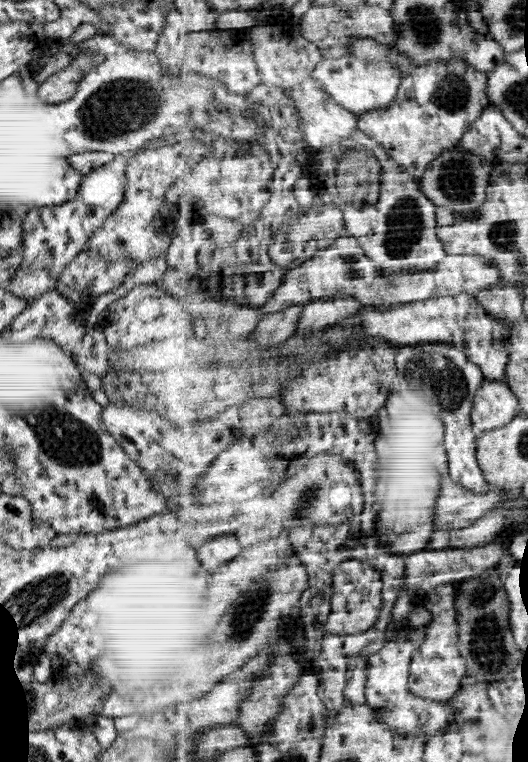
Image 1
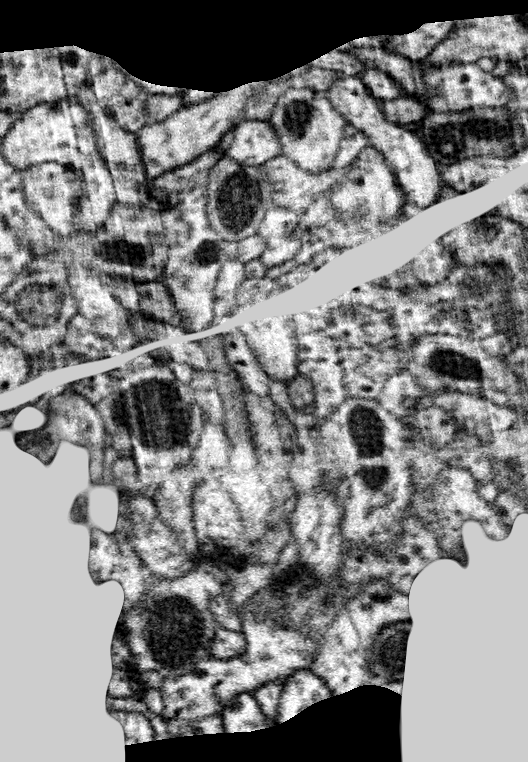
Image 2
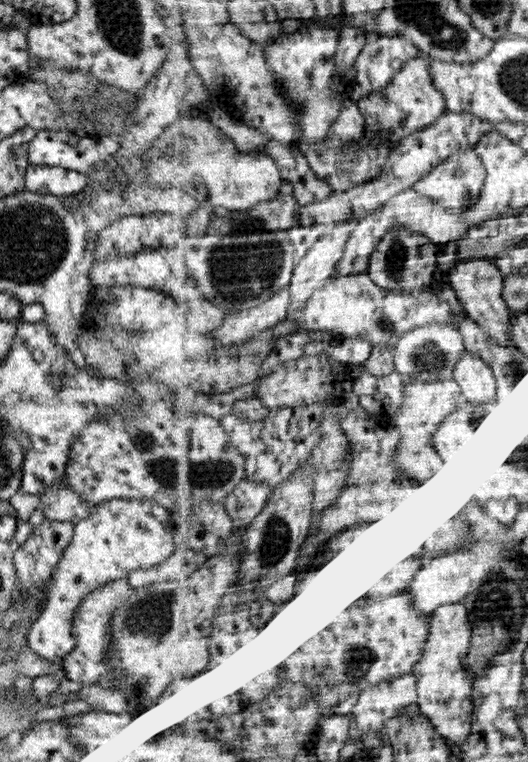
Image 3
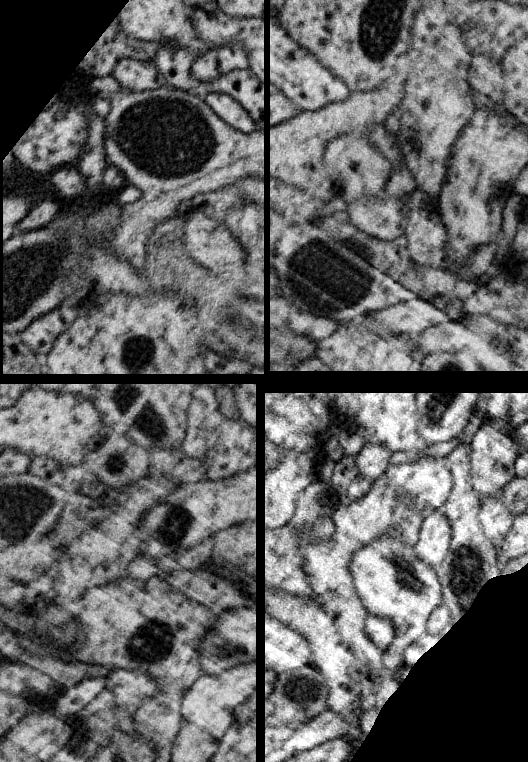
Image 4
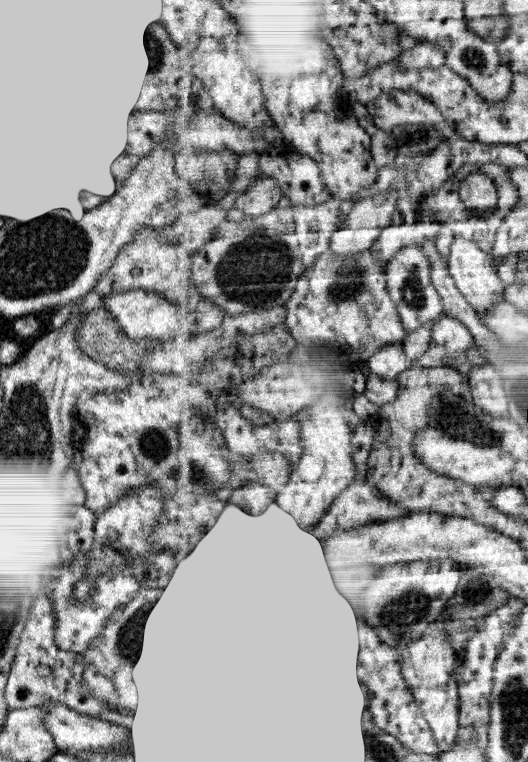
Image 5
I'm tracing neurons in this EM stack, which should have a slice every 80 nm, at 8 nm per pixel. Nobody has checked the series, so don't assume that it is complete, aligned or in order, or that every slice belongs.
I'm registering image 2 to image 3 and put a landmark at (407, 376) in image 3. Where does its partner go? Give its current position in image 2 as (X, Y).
(255, 218)

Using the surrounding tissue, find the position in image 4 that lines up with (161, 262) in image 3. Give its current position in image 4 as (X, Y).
(259, 224)

